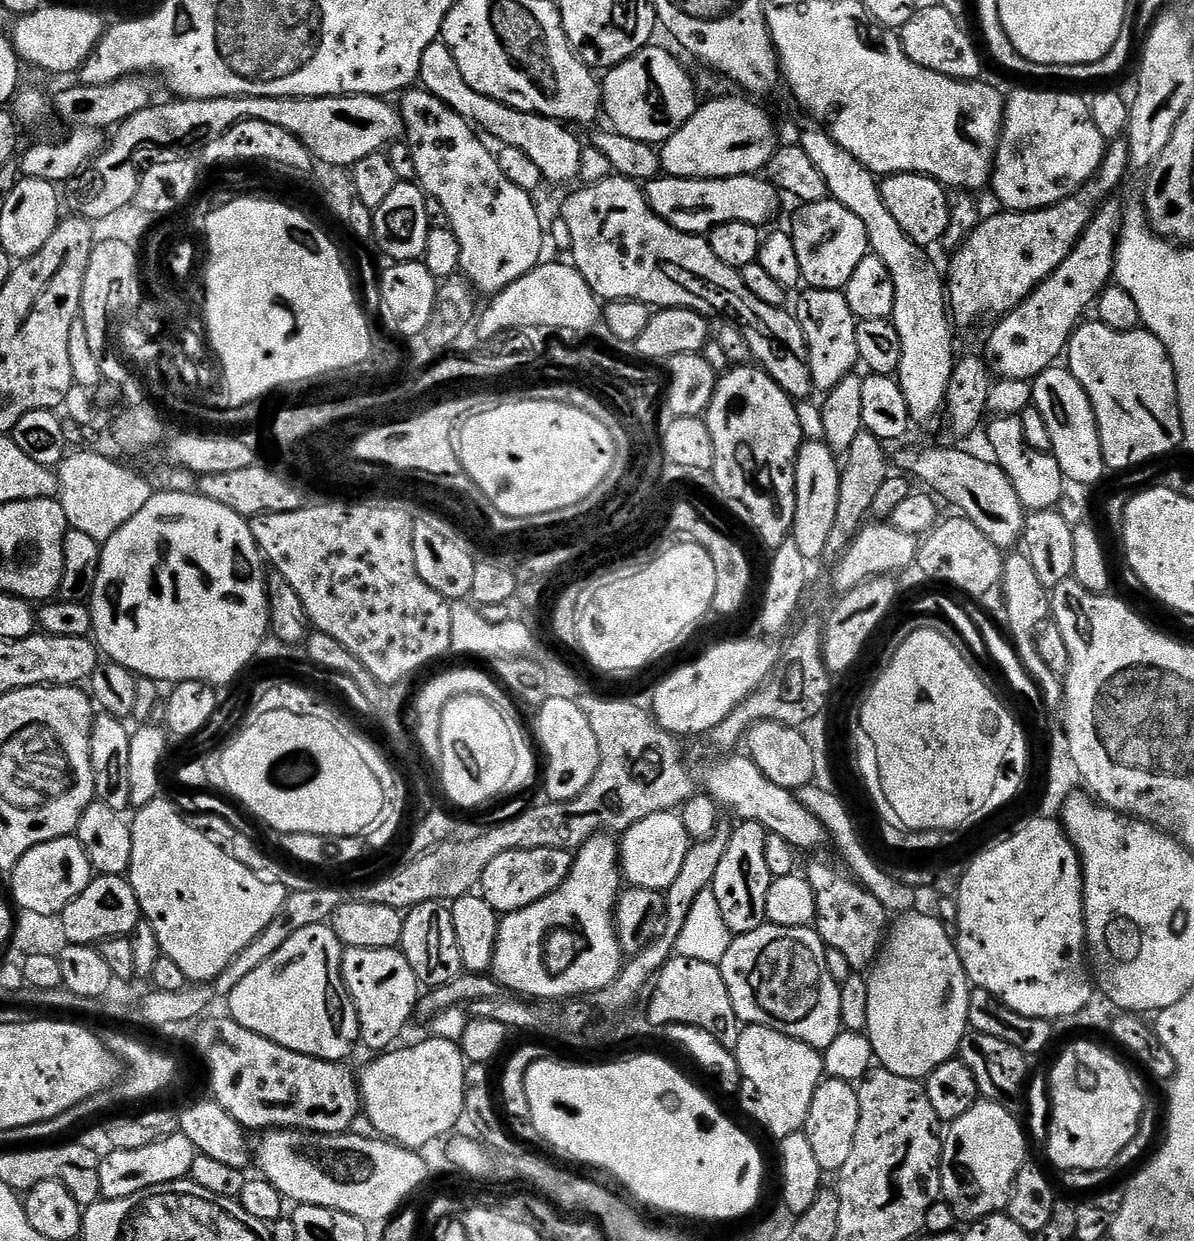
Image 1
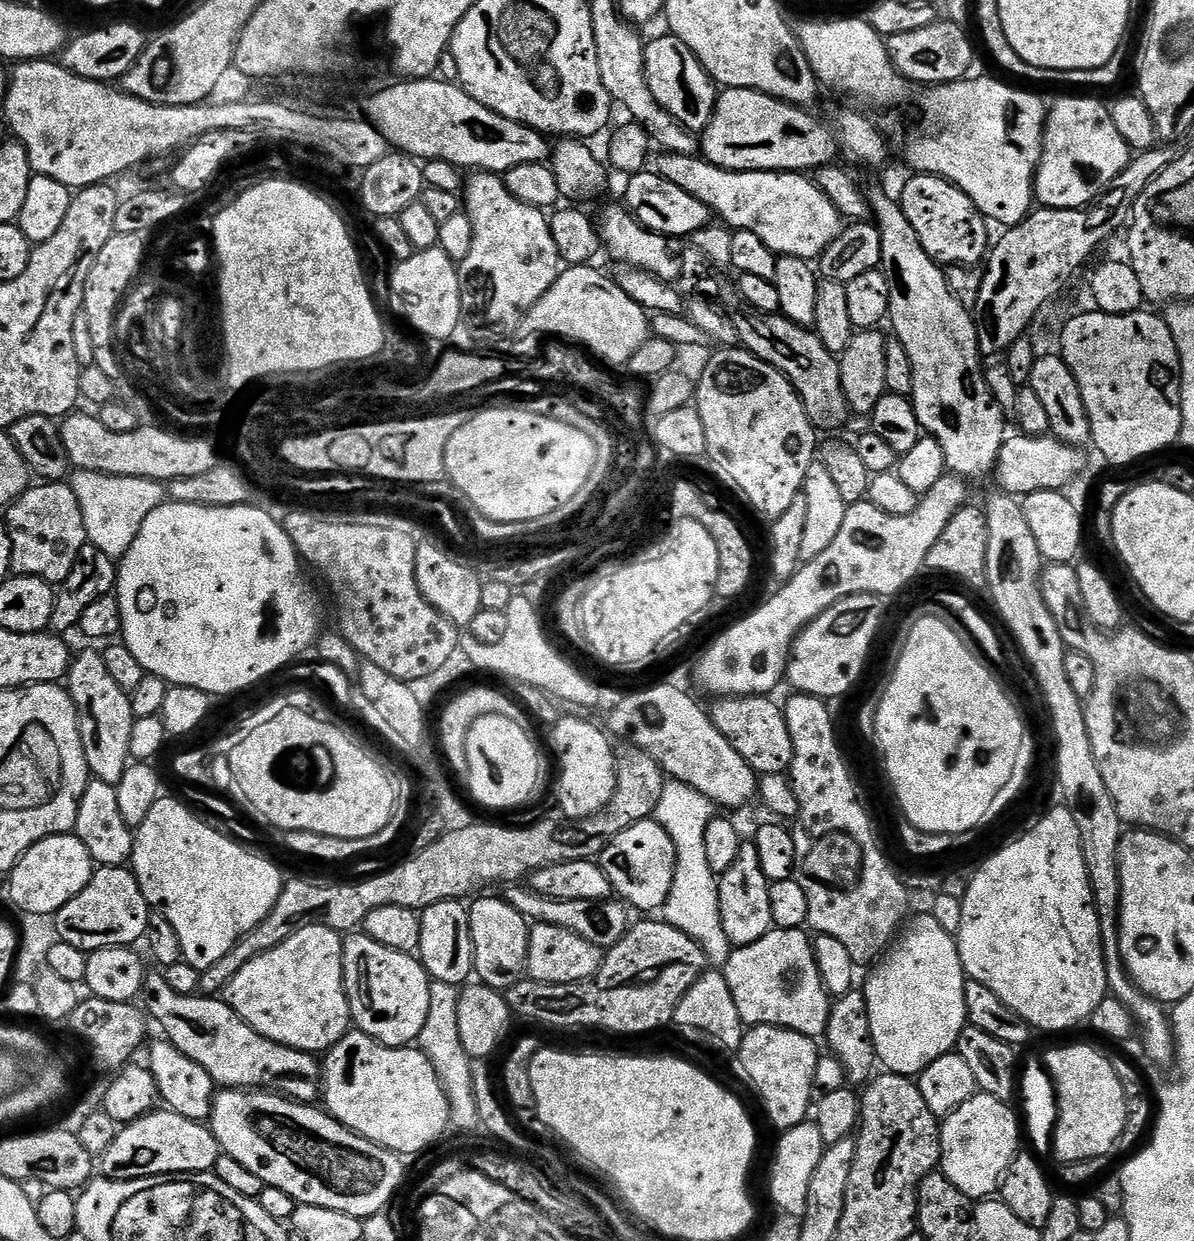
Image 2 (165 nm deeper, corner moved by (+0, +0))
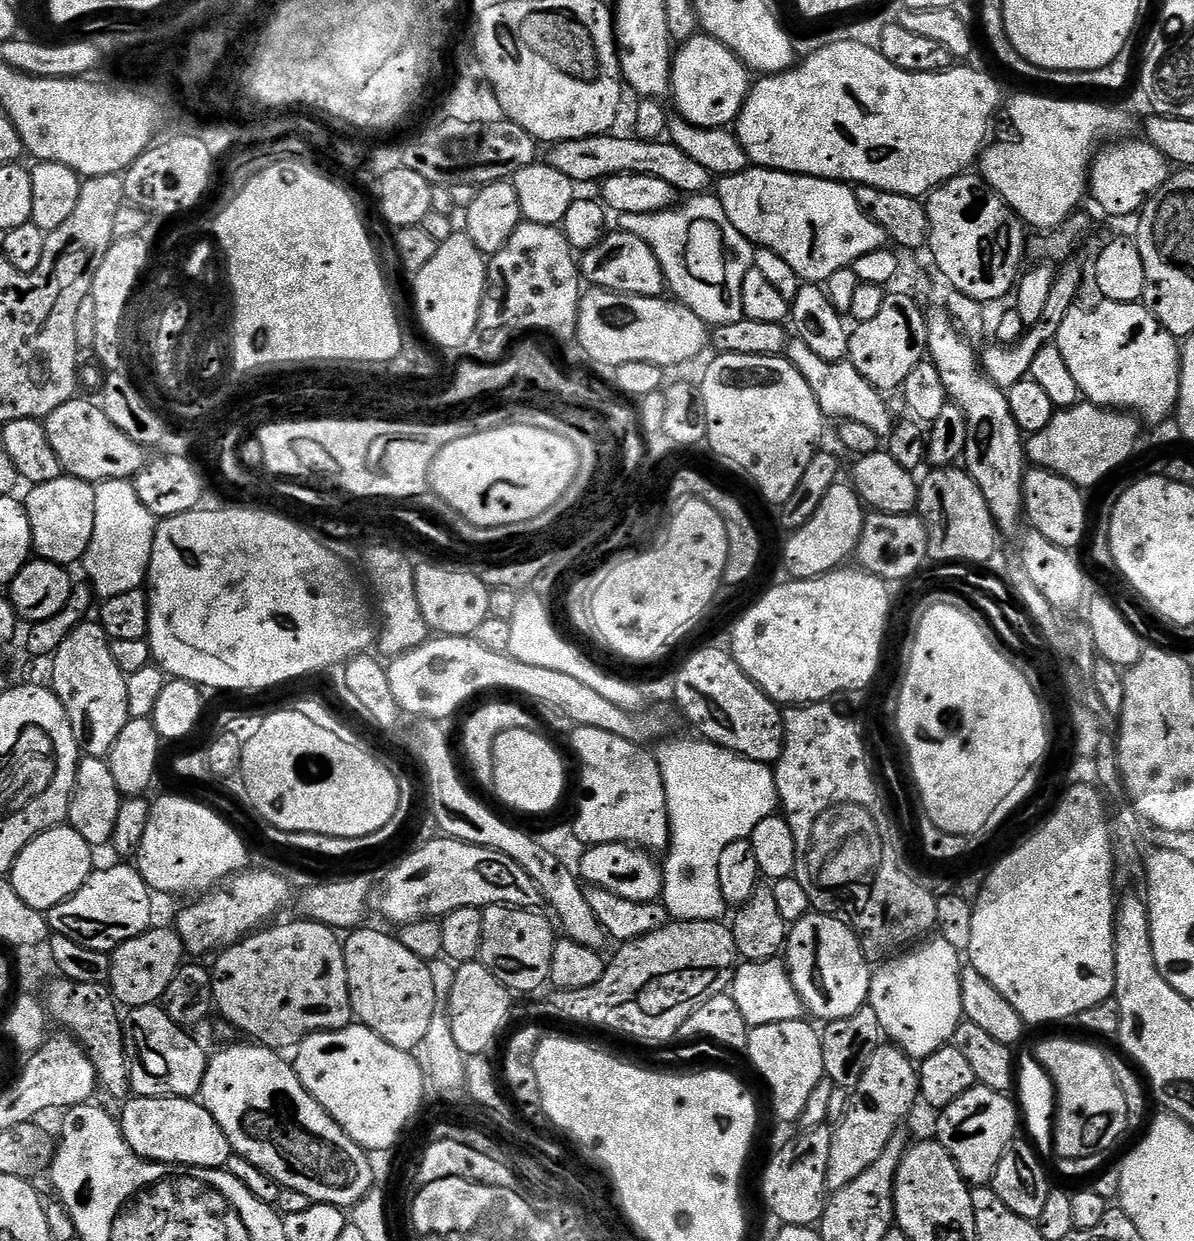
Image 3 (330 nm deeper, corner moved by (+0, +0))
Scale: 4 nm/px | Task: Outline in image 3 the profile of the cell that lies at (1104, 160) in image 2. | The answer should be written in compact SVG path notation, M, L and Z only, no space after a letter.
M1132 139L1109 143L1101 147L1092 158L1088 174L1090 196L1096 199L1097 206L1108 216L1139 213L1145 200L1155 194L1170 175L1170 161L1158 149L1150 143Z

